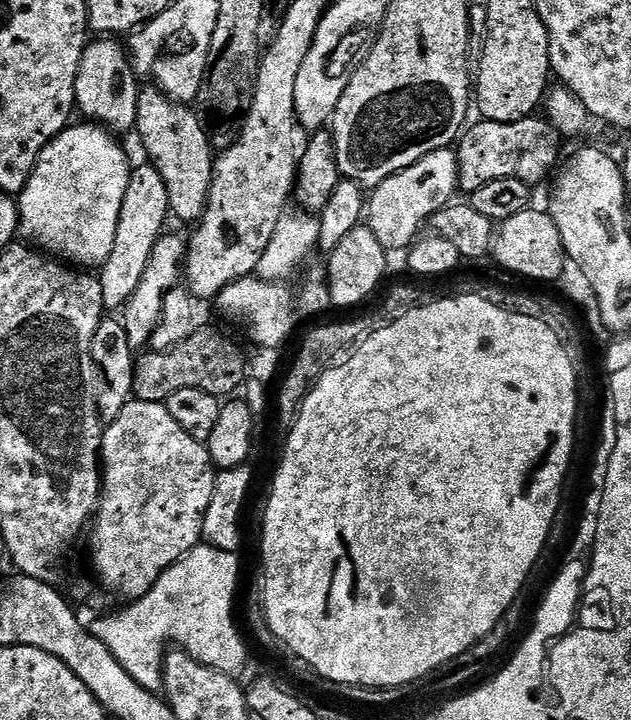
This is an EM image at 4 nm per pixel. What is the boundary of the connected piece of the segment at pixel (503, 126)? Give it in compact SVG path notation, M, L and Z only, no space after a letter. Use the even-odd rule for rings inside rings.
M533 114L518 122L481 119L479 123L472 129L469 127L459 137L458 147L455 149L460 175L458 188L461 193L471 194L486 182L515 176L524 184L537 186L536 184L542 183L544 179L547 181L553 175L557 167L556 159L560 156L561 137L543 115Z

